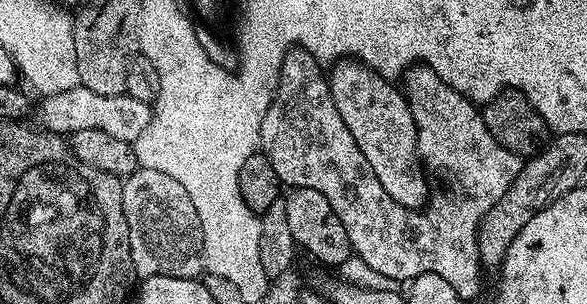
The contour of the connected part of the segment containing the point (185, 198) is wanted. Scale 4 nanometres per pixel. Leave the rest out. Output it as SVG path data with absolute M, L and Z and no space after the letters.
M140 167L123 179L123 208L125 221L129 225L129 249L136 276L160 275L194 279L204 274L201 217L197 217L197 209L193 209L189 193L185 193L184 187L173 181L173 177L168 177L157 169Z

